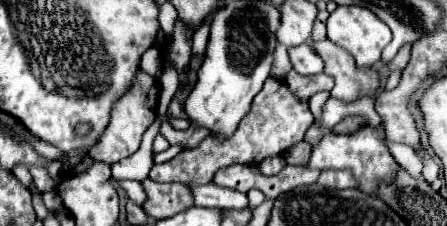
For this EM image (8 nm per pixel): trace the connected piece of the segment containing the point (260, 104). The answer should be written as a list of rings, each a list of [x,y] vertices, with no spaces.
[[[270,76],[266,78],[264,88],[256,94],[252,110],[248,112],[248,116],[244,116],[244,120],[238,124],[236,132],[230,138],[218,140],[216,136],[208,136],[196,148],[186,148],[176,158],[164,164],[154,164],[150,170],[150,178],[156,182],[182,184],[188,184],[188,180],[196,180],[196,184],[212,182],[214,174],[230,164],[260,164],[264,158],[282,156],[288,148],[304,140],[304,134],[312,126],[312,122],[314,116],[308,108],[308,102],[298,100],[282,80]]]

